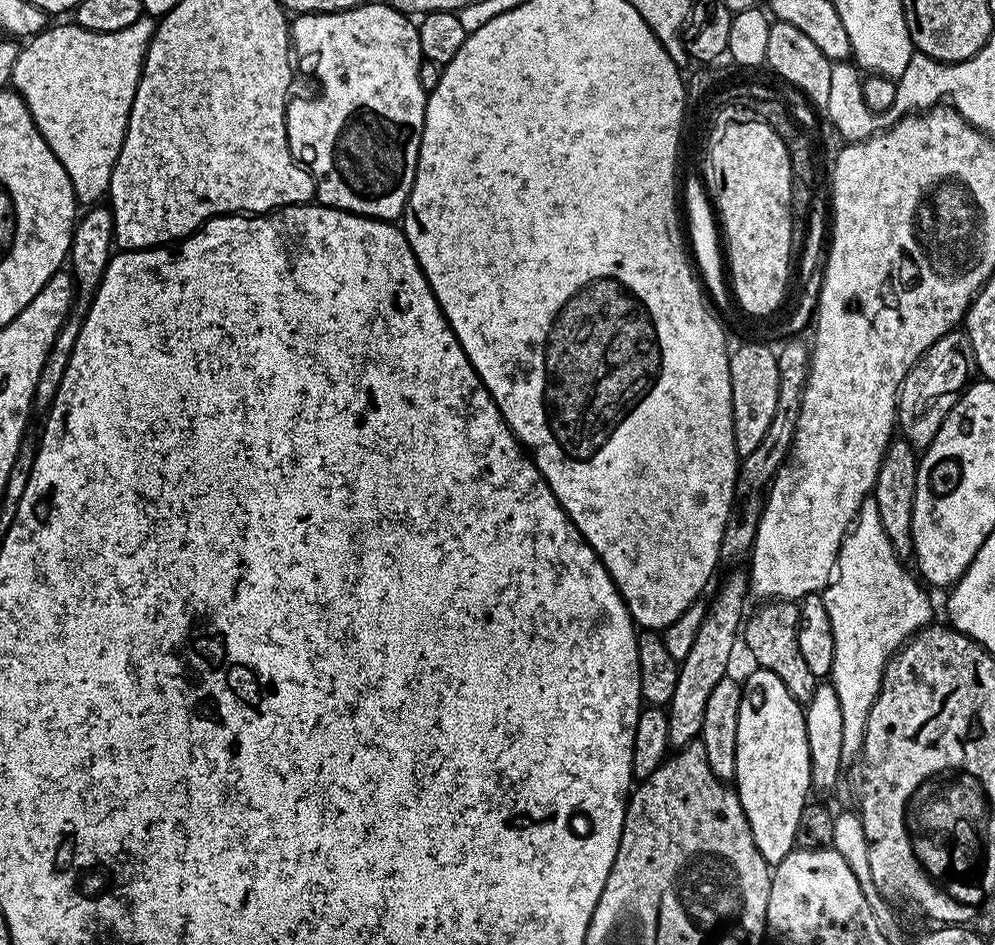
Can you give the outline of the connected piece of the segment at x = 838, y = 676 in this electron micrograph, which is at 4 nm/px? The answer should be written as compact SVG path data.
M874 498L864 500L856 523L849 528L840 547L835 577L822 593L826 614L830 614L830 626L834 630L834 666L830 683L842 706L842 758L845 762L855 761L860 754L866 734L866 718L880 693L884 667L921 628L928 627L934 620L931 598L923 592L925 589L918 583L917 577L912 577L899 563L903 564L892 548L890 538L886 538L886 530L882 530L878 502Z

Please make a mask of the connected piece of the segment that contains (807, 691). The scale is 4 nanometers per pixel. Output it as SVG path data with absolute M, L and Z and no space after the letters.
M773 600L760 606L756 613L747 617L742 628L742 644L757 661L759 667L770 670L786 682L786 690L801 705L806 706L814 698L818 678L810 671L810 666L802 659L798 650L798 630L800 629L800 605L791 600Z

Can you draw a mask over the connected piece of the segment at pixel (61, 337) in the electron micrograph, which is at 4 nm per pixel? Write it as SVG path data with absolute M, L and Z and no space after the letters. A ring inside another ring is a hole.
M92 206L88 212L79 217L72 230L72 247L70 249L70 275L74 281L76 298L72 311L68 313L66 322L58 330L50 350L46 354L46 362L42 366L42 374L38 374L35 407L47 410L52 407L58 386L62 382L62 374L66 374L66 366L70 366L70 354L74 350L74 342L78 342L78 334L82 330L84 315L92 304L92 297L96 295L98 286L104 277L108 261L114 255L114 233L112 231L112 209L108 206Z

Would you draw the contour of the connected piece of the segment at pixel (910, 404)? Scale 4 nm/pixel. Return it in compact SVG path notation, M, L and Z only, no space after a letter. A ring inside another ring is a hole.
M953 330L938 338L938 342L934 342L934 346L930 346L918 362L914 362L900 387L900 399L896 401L899 431L913 448L923 450L934 442L946 414L956 405L961 392L973 379L975 363L970 338L964 330Z

